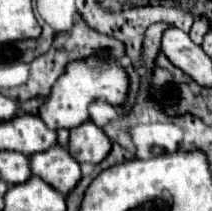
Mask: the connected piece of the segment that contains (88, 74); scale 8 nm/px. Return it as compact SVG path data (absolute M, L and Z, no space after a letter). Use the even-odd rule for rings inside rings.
M99 53L85 61L73 61L67 65L67 71L53 85L49 99L39 107L39 117L45 121L45 125L49 125L49 129L73 129L87 121L87 105L93 99L105 97L111 105L121 105L125 101L127 89L129 77L111 57Z

